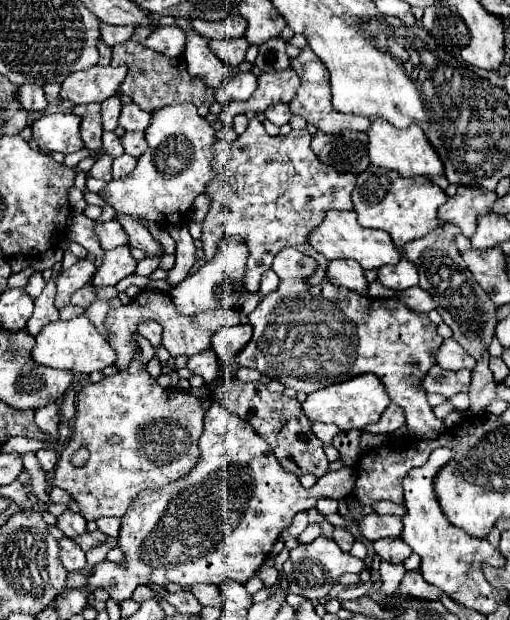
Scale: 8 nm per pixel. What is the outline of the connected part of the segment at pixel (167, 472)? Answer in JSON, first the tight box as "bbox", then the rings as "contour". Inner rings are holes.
{"bbox":[53,349,205,521],"contour":[[[141,349],[135,351],[127,371],[119,371],[113,377],[105,377],[101,383],[85,385],[77,395],[77,415],[73,433],[59,457],[55,467],[53,483],[65,489],[79,505],[79,513],[87,521],[97,521],[99,517],[123,517],[133,499],[141,491],[159,489],[171,481],[177,481],[181,475],[187,475],[191,467],[199,461],[199,447],[197,441],[203,431],[203,415],[205,411],[199,405],[199,399],[181,389],[165,389],[161,387],[143,367]],[[111,435],[119,435],[123,441],[119,445],[109,445],[107,439]],[[79,449],[89,449],[89,461],[85,467],[73,467],[69,457]]]}

